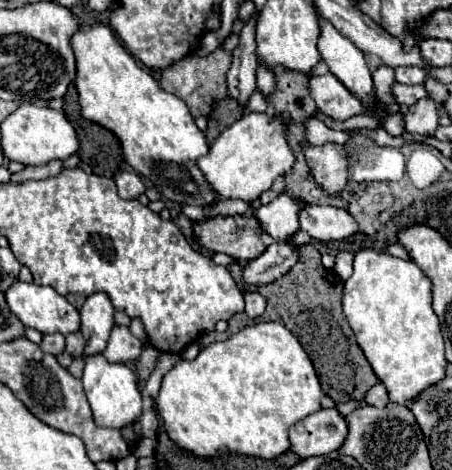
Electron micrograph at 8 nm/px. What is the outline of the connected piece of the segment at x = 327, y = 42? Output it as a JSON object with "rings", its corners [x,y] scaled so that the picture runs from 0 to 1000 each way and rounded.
{"rings":[[[710,38],[706,111],[732,153],[808,221],[821,221],[825,170],[803,111],[759,72],[750,72],[719,38]]]}

